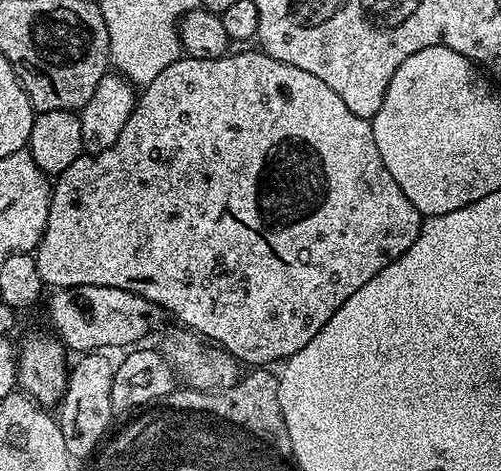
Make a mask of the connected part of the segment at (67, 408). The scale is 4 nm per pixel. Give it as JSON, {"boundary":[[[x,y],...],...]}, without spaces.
{"boundary":[[[101,351],[88,352],[79,355],[75,359],[78,361],[69,365],[66,392],[62,395],[62,403],[56,408],[56,419],[64,438],[64,446],[69,446],[70,451],[78,455],[90,451],[95,441],[111,431],[110,419],[116,416],[112,406],[112,378],[116,364],[106,356],[109,355]]]}

